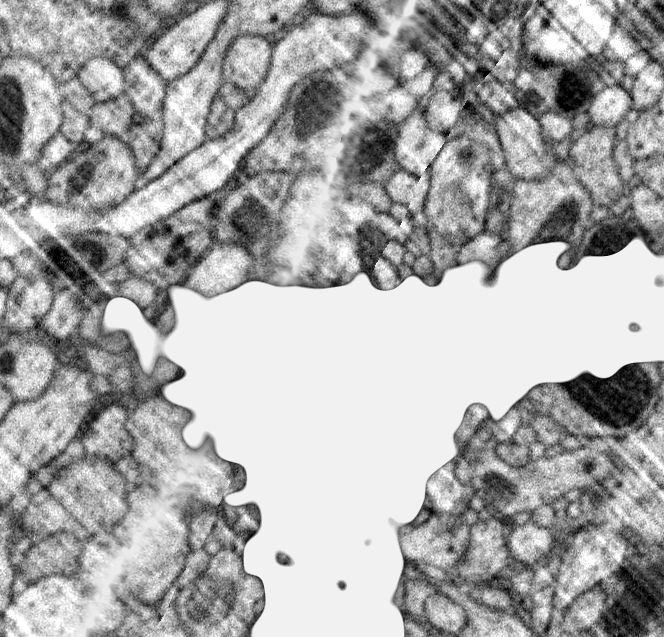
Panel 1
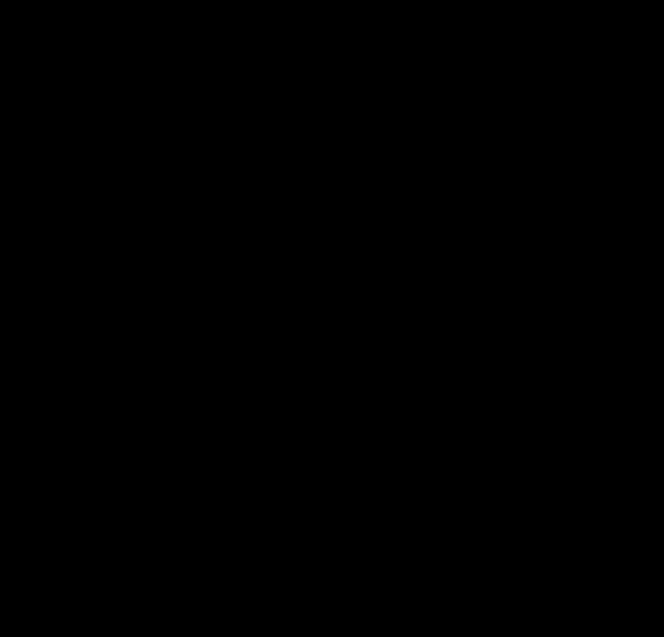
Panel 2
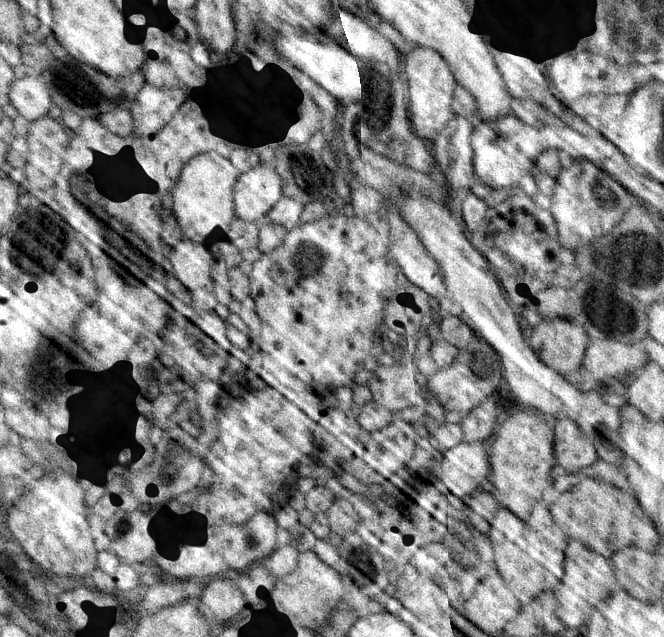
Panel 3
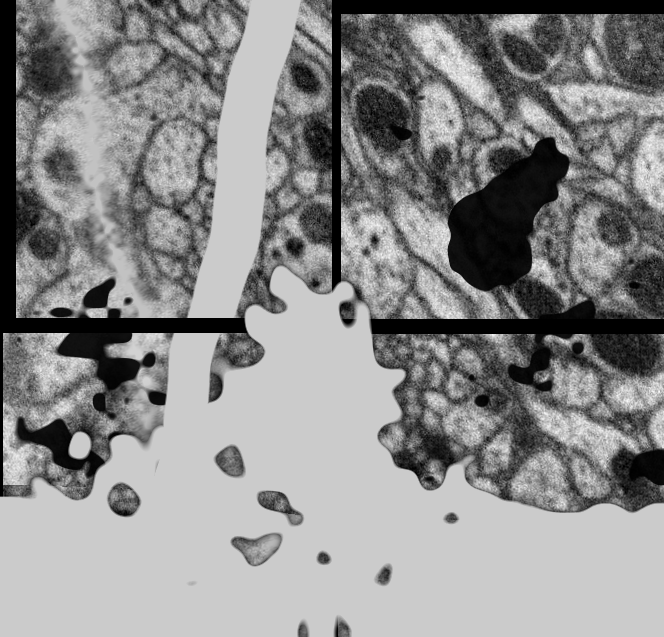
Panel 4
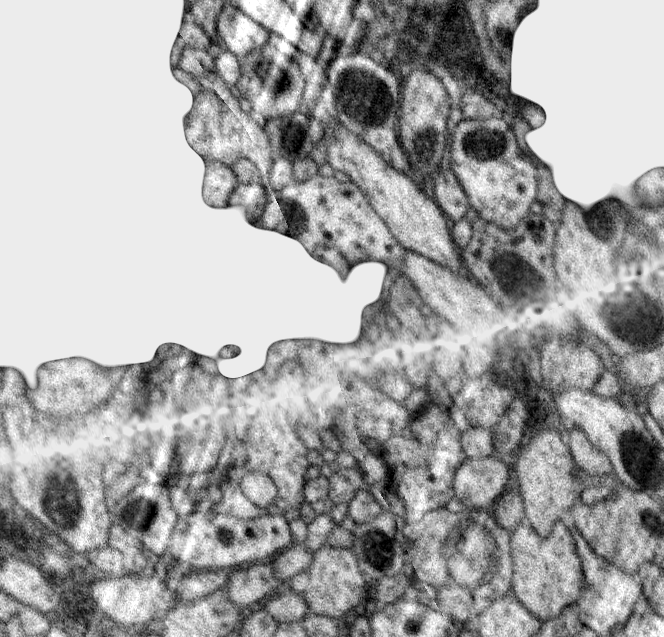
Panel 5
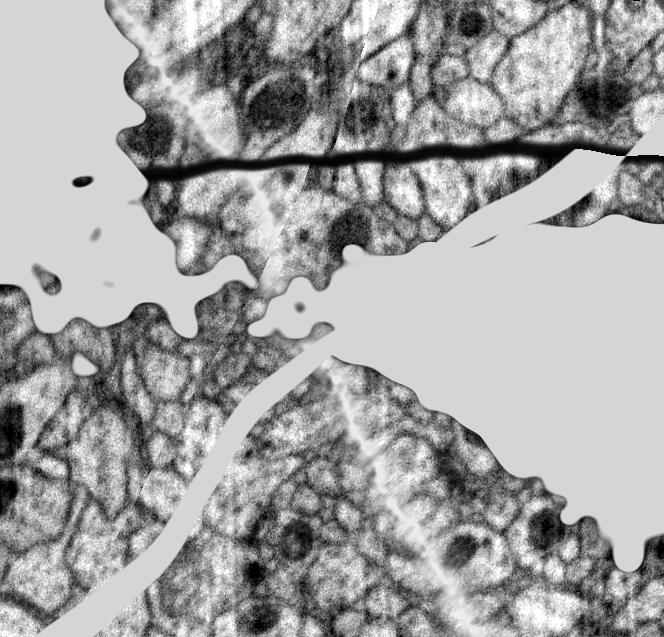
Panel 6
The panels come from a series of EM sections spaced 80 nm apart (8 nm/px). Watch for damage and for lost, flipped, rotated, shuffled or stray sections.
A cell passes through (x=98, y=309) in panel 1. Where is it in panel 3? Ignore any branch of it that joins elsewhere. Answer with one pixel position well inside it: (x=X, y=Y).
(x=558, y=343)

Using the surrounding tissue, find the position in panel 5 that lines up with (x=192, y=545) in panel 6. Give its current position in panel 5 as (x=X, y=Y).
(x=469, y=518)

